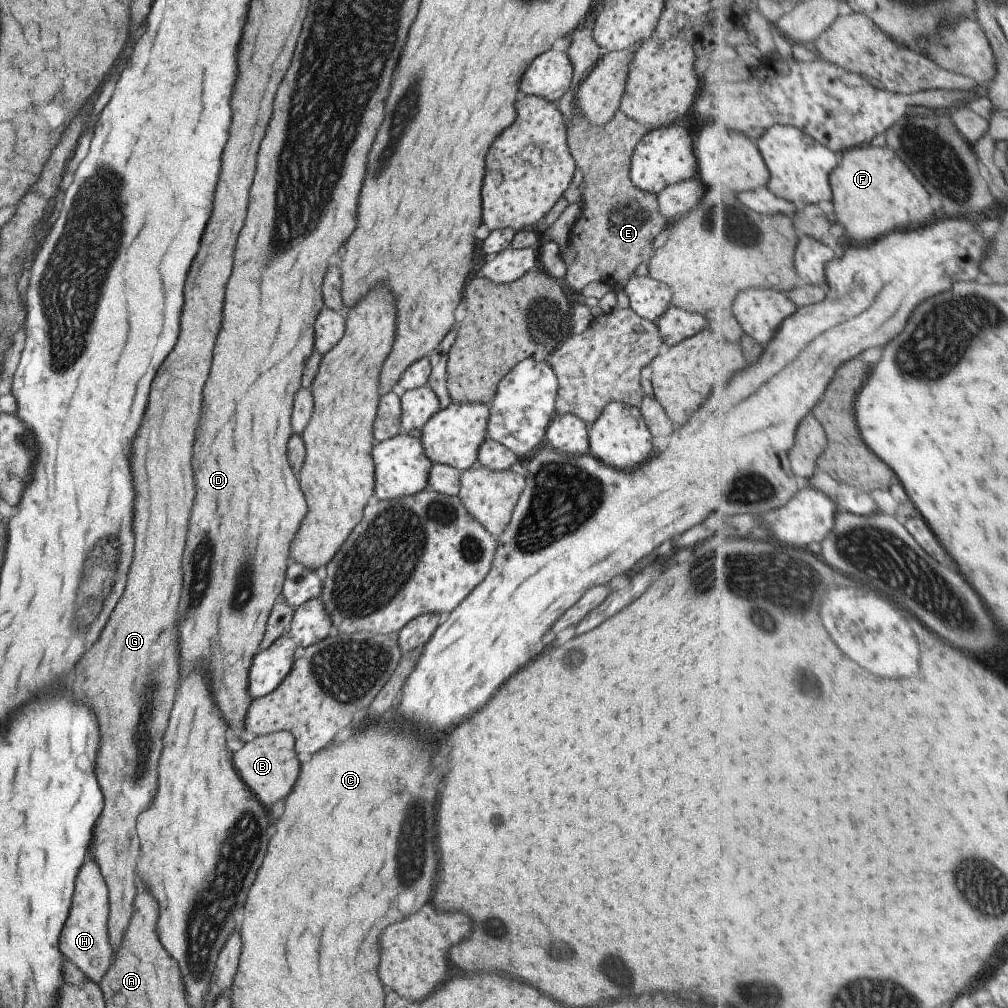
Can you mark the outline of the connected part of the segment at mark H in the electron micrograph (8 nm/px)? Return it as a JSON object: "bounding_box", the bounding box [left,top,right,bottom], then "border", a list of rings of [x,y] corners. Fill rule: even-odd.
{"bounding_box":[57,860,111,982],"border":[[[91,860],[83,864],[83,868],[79,870],[75,878],[75,890],[73,890],[69,916],[61,928],[57,946],[63,958],[73,962],[83,972],[83,976],[93,982],[99,980],[109,966],[111,946],[107,940],[107,890],[99,874],[99,868]]]}

